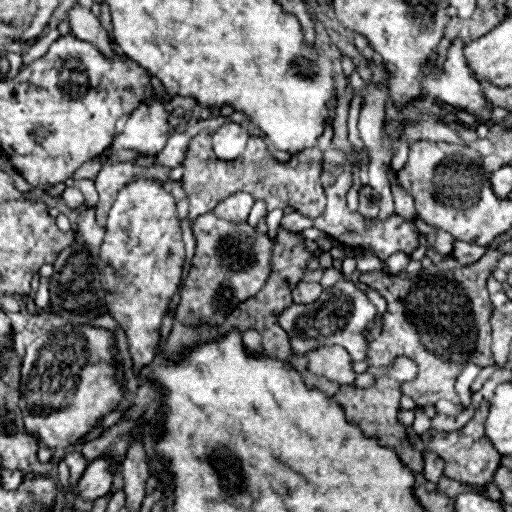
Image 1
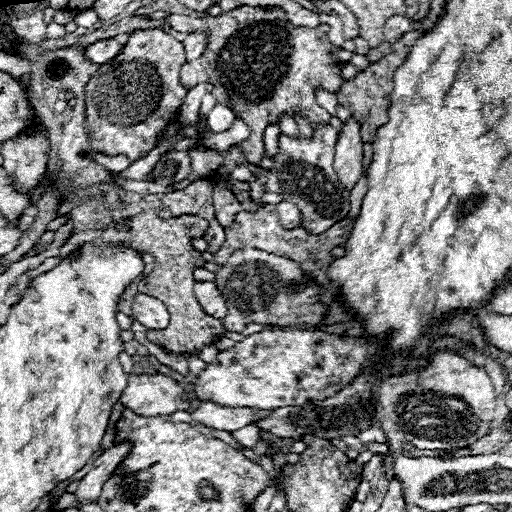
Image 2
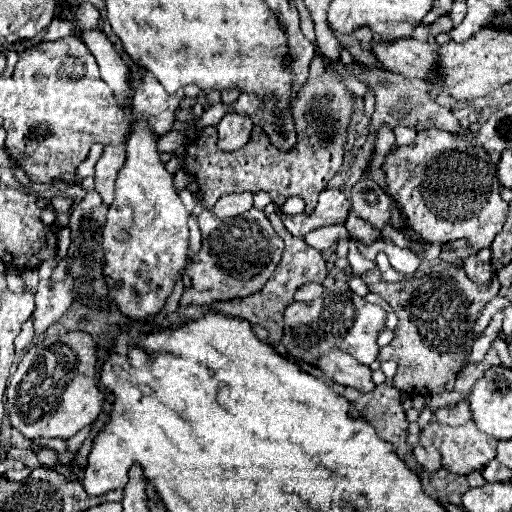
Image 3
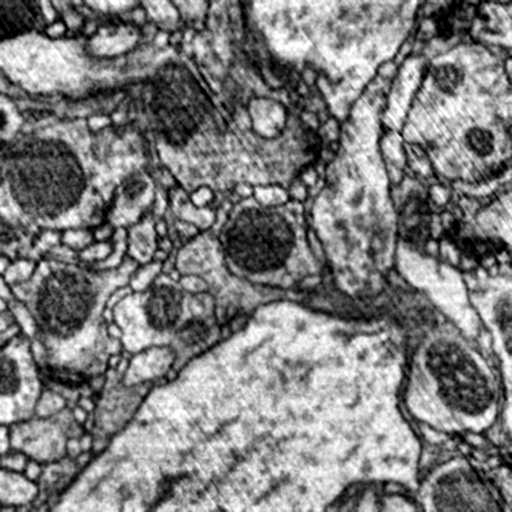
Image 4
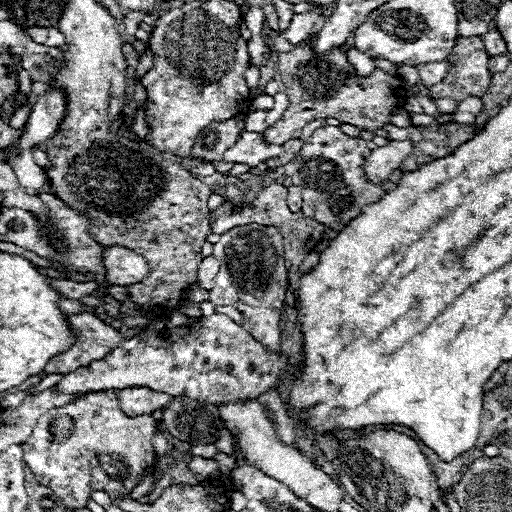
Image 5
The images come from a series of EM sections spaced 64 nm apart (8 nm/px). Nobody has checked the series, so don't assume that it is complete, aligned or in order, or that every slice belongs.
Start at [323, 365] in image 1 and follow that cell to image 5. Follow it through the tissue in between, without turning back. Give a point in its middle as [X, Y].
[381, 161]

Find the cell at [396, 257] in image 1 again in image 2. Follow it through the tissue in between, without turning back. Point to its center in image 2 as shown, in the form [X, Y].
[222, 115]

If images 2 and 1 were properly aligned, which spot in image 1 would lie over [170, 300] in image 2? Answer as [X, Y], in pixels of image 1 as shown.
[241, 162]

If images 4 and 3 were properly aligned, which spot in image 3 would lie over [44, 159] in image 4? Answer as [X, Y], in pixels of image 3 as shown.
[458, 167]

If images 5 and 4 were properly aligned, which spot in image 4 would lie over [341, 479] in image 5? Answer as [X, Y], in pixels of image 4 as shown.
[463, 349]

